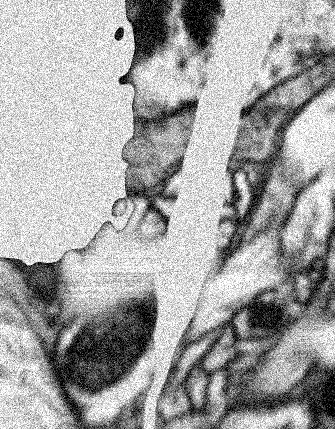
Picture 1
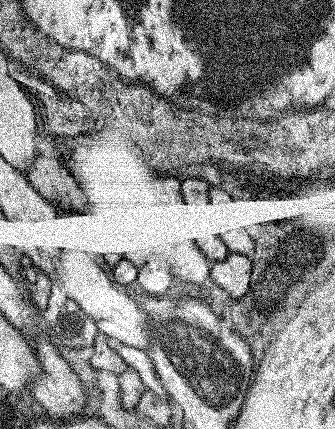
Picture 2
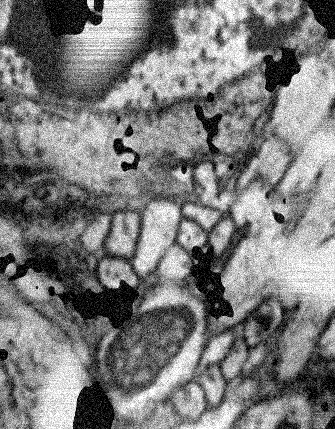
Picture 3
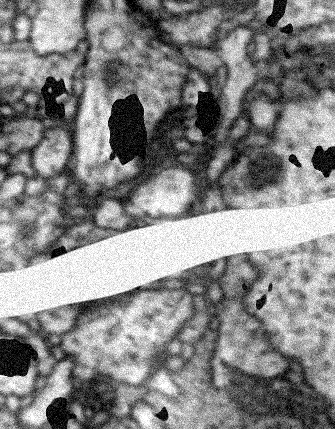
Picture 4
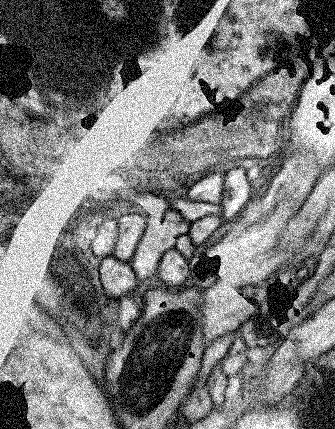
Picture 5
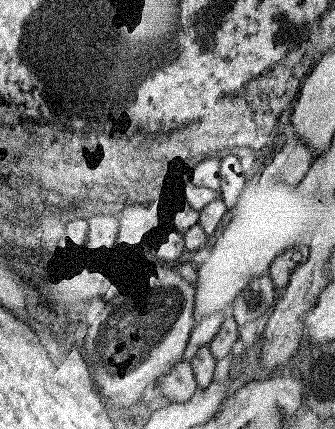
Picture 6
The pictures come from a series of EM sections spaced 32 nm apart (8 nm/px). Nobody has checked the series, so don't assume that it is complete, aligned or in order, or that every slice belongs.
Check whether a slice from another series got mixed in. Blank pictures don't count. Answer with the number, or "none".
4

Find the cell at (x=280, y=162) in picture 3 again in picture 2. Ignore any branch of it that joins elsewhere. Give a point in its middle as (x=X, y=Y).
(x=56, y=187)

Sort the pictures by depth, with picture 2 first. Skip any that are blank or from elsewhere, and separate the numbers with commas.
2, 1, 5, 6, 3

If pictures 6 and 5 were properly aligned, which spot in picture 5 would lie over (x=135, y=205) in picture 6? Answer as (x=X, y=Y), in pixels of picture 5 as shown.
(x=145, y=191)

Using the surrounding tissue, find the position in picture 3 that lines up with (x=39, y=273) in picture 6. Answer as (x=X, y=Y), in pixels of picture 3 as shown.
(x=64, y=268)

